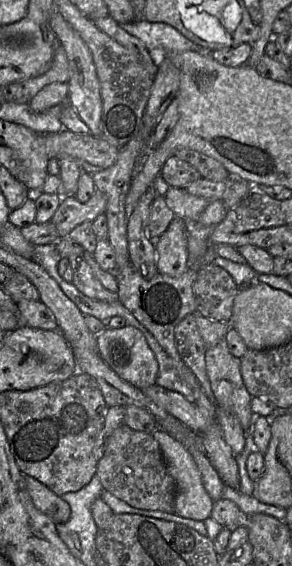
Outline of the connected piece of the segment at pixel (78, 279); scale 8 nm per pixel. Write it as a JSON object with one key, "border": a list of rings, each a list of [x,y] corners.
{"border":[[[72,254],[67,259],[73,272],[72,284],[81,293],[91,299],[109,303],[118,300],[117,293],[112,293],[103,287],[83,256]]]}

